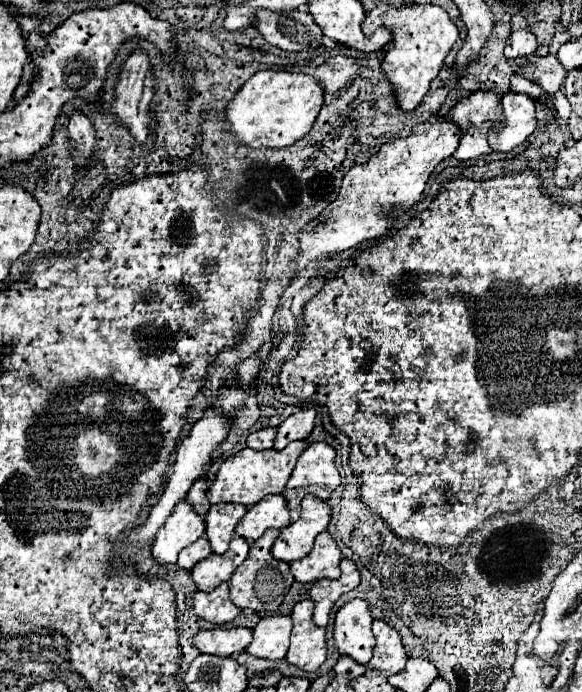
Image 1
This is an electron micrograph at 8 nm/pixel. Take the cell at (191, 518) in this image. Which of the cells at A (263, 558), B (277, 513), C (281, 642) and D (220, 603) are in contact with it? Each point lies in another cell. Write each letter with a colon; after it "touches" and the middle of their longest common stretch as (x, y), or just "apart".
A: apart
B: apart
C: apart
D: apart

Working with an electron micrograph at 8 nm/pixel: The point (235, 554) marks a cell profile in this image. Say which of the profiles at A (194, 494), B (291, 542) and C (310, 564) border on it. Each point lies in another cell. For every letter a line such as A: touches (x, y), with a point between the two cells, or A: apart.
A: apart
B: apart
C: apart

